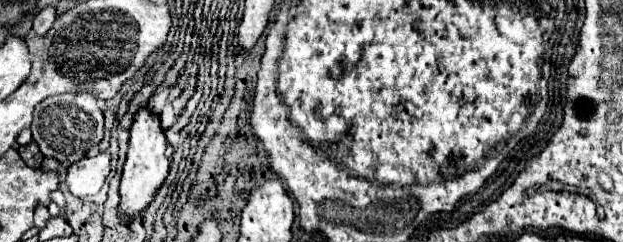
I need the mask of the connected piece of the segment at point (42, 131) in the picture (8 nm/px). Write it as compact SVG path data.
M59 94L45 98L33 112L33 140L39 144L43 156L59 162L79 162L103 140L103 112L91 94Z

